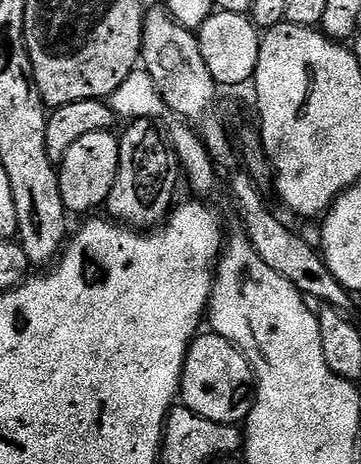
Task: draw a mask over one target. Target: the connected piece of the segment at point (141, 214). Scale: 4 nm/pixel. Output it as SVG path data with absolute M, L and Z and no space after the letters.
M136 119L120 137L120 158L118 159L118 175L114 179L114 187L110 191L106 202L107 216L111 220L137 231L152 231L163 226L168 219L168 214L174 208L176 197L176 184L182 181L182 166L180 158L167 132L159 129L157 122L152 119Z

